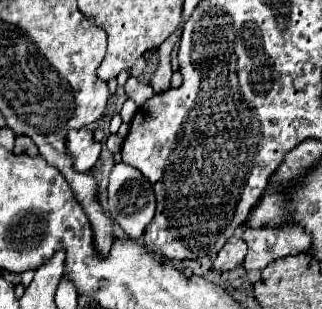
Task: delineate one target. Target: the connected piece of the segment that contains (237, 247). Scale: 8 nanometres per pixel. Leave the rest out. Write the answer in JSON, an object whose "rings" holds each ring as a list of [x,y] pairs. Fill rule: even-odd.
{"rings":[[[236,234],[218,252],[218,258],[214,262],[214,268],[216,270],[234,270],[234,268],[242,266],[242,260],[244,258],[246,258],[246,242],[242,240],[240,234]]]}

